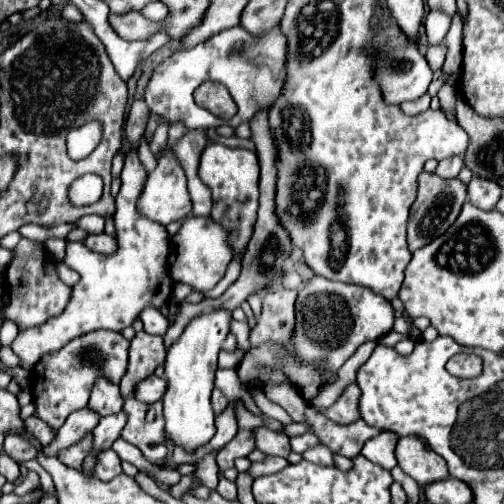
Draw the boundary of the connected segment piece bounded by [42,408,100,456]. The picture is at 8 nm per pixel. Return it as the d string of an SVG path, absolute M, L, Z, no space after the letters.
M82 408L80 412L74 412L72 416L68 416L66 424L60 428L60 432L56 434L56 438L44 446L44 456L56 456L60 450L78 444L88 432L92 432L92 428L98 424L100 416L96 416L94 412L88 412L86 408Z

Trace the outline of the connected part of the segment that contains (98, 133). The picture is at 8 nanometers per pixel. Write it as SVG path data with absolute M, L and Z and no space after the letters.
M90 120L82 124L80 128L74 128L68 134L68 156L74 160L86 158L100 142L102 138L102 122L100 120Z

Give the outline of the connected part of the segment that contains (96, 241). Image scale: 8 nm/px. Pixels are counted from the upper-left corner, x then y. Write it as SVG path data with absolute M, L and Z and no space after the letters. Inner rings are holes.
M90 234L84 242L90 250L98 252L98 254L114 254L116 252L116 240L108 234Z

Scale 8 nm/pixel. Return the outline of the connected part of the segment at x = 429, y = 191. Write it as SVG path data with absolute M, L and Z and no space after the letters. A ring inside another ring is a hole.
M422 172L418 176L418 198L410 208L410 222L408 222L410 252L414 252L414 250L426 246L428 242L432 242L434 238L442 236L444 230L448 230L452 226L452 222L456 220L456 216L460 214L464 200L466 200L466 184L462 184L458 178L440 180L436 174ZM442 222L446 222L446 224L442 224ZM436 228L438 228L438 232L436 232ZM412 232L416 232L416 238L412 238Z

